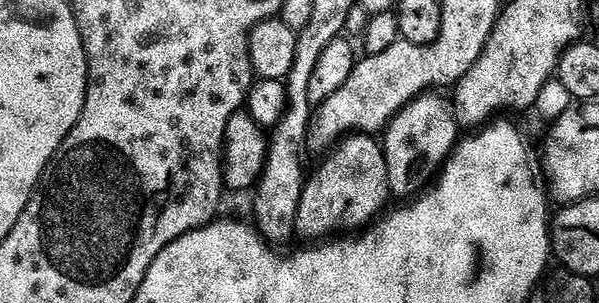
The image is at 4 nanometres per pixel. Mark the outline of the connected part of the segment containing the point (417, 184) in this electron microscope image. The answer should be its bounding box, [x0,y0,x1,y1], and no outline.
[382,95,458,198]

